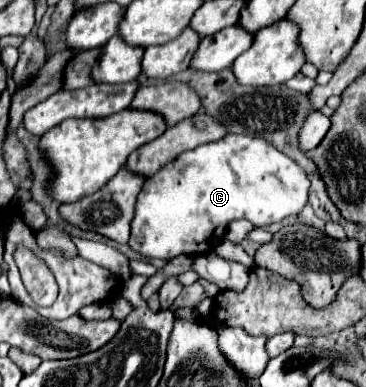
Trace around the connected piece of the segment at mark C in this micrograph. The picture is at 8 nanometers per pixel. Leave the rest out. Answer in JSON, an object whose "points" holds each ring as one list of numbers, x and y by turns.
{"points":[[226,135,220,141,200,145,192,151,178,155,172,163,164,165,156,175,144,181,136,199,136,213,132,219,130,249,150,259,170,261,178,255,202,255,212,251,224,239,228,225,234,219,248,219,254,227,282,221,284,217,298,215,308,203,310,181,306,173,284,153,266,145,258,137]]}

